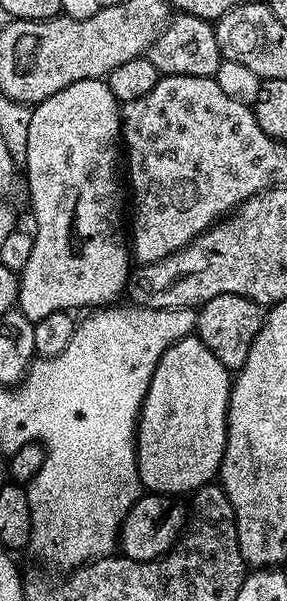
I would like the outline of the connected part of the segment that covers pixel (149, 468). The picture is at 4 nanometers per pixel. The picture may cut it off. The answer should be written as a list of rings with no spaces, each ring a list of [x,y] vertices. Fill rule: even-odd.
[[[198,336],[182,337],[180,341],[173,343],[173,347],[169,347],[165,351],[165,355],[161,355],[161,359],[151,376],[143,405],[139,408],[139,423],[135,431],[135,458],[137,459],[139,483],[146,492],[162,493],[164,495],[180,495],[179,493],[190,495],[196,489],[203,485],[210,485],[218,478],[219,468],[225,455],[225,443],[227,442],[227,412],[229,411],[232,380],[232,370],[225,368],[221,359],[217,359],[217,355],[213,355],[213,351],[209,351],[209,347],[205,347],[205,343],[201,343]]]

